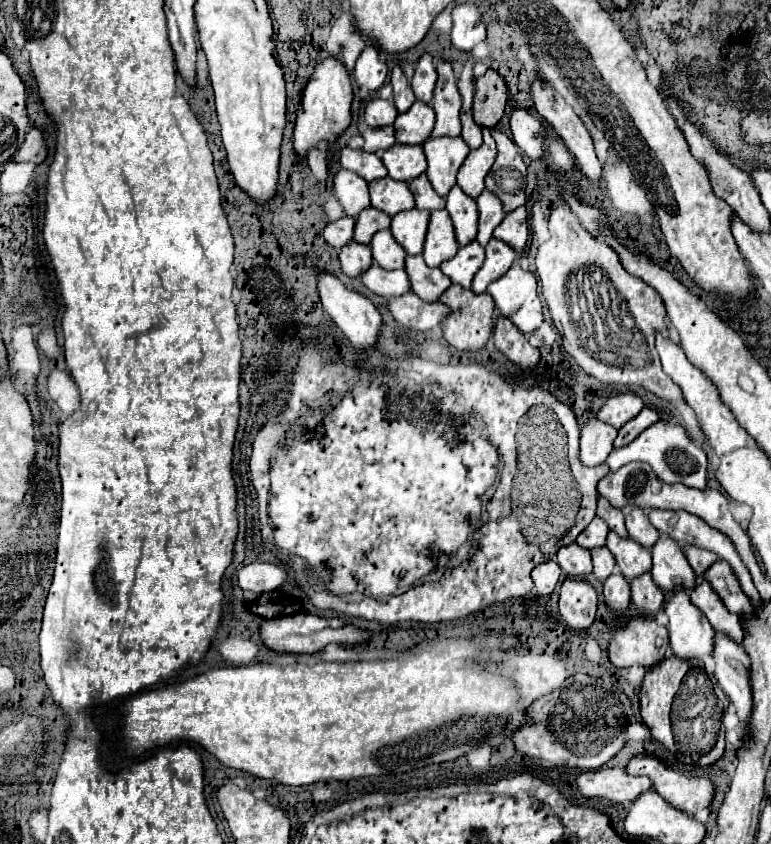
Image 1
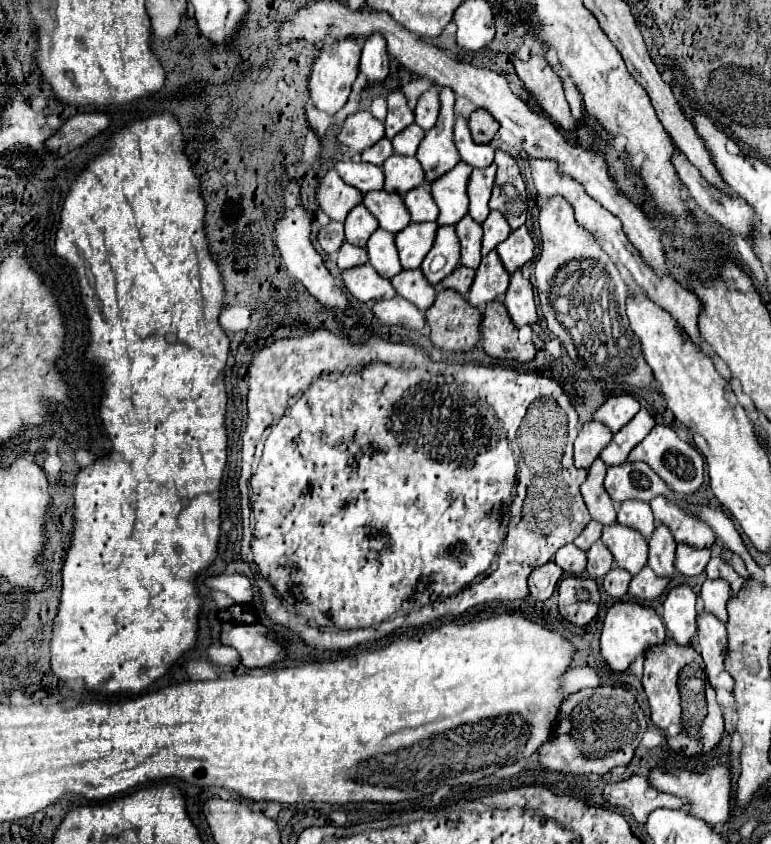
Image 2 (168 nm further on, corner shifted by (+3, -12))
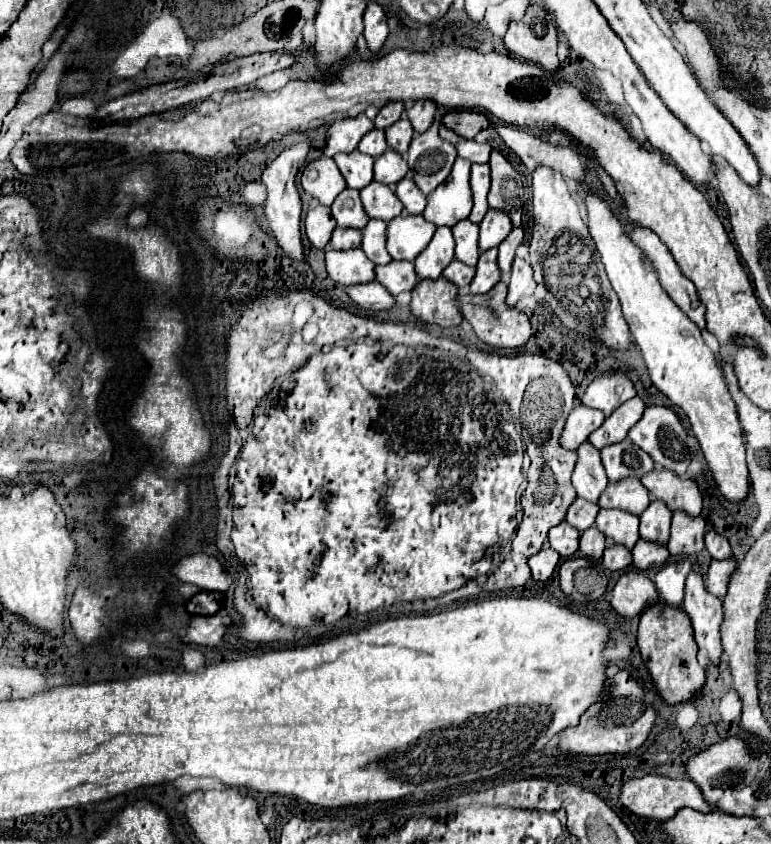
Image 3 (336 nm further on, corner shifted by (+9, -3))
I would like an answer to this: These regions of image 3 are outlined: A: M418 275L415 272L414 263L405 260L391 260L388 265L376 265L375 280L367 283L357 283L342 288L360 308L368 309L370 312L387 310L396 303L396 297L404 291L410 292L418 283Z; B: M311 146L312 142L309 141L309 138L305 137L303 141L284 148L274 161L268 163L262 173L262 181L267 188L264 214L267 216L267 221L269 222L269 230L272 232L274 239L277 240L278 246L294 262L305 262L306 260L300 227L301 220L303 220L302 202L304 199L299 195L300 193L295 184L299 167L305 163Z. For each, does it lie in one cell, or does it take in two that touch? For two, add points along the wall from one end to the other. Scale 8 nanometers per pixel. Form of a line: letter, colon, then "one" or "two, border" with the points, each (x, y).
A: two, border (375, 280), (385, 289), (394, 298)
B: one

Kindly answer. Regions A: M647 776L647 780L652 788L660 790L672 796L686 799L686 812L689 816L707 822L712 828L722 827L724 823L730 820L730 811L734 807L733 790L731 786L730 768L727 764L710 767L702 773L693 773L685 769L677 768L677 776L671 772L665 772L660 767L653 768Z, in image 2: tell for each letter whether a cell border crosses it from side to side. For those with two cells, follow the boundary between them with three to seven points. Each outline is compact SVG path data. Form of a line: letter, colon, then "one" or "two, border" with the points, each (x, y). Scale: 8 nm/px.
A: one

